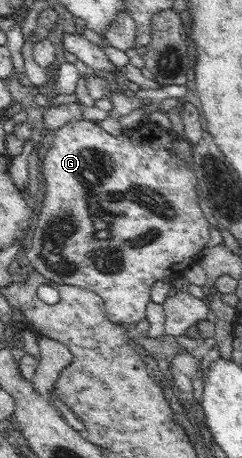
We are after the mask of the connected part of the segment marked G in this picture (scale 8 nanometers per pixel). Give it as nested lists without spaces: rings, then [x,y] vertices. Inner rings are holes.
[[[74,121],[65,124],[50,138],[42,154],[43,179],[46,180],[46,196],[42,201],[42,210],[38,216],[38,226],[30,233],[31,242],[25,256],[30,260],[31,269],[35,269],[46,279],[58,284],[80,286],[96,292],[105,302],[108,318],[116,324],[138,324],[146,320],[146,308],[151,298],[151,289],[160,281],[174,281],[190,269],[199,260],[199,254],[208,244],[211,231],[211,218],[201,202],[195,171],[182,165],[182,159],[169,150],[177,134],[164,128],[164,124],[136,124],[136,128],[124,128],[122,133],[106,132],[99,124],[92,121]]]

